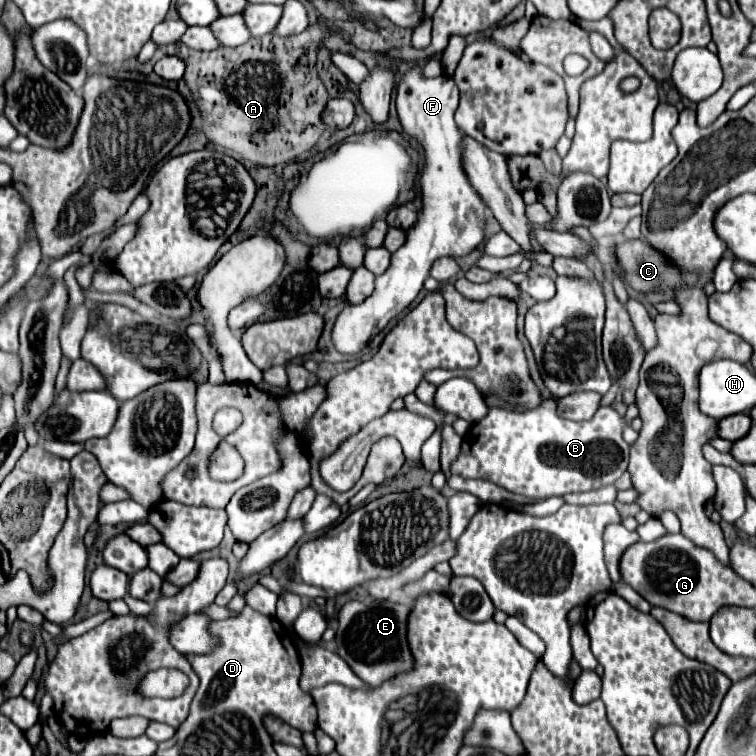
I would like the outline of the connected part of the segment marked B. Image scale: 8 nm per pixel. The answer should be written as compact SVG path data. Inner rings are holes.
M554 398L544 400L530 410L506 410L492 406L488 414L471 427L468 438L462 442L460 456L452 464L452 474L464 478L490 480L512 494L544 500L550 496L564 496L570 492L586 492L616 482L628 468L628 444L622 438L626 418L612 406L602 406L592 422L574 422L558 416L558 402Z

